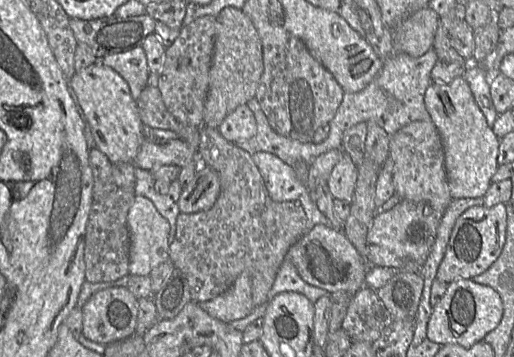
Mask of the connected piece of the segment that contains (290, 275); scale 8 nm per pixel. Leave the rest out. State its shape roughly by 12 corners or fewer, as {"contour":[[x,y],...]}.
{"contour":[[285,260],[268,293],[298,292],[312,303],[332,293],[305,282]]}

